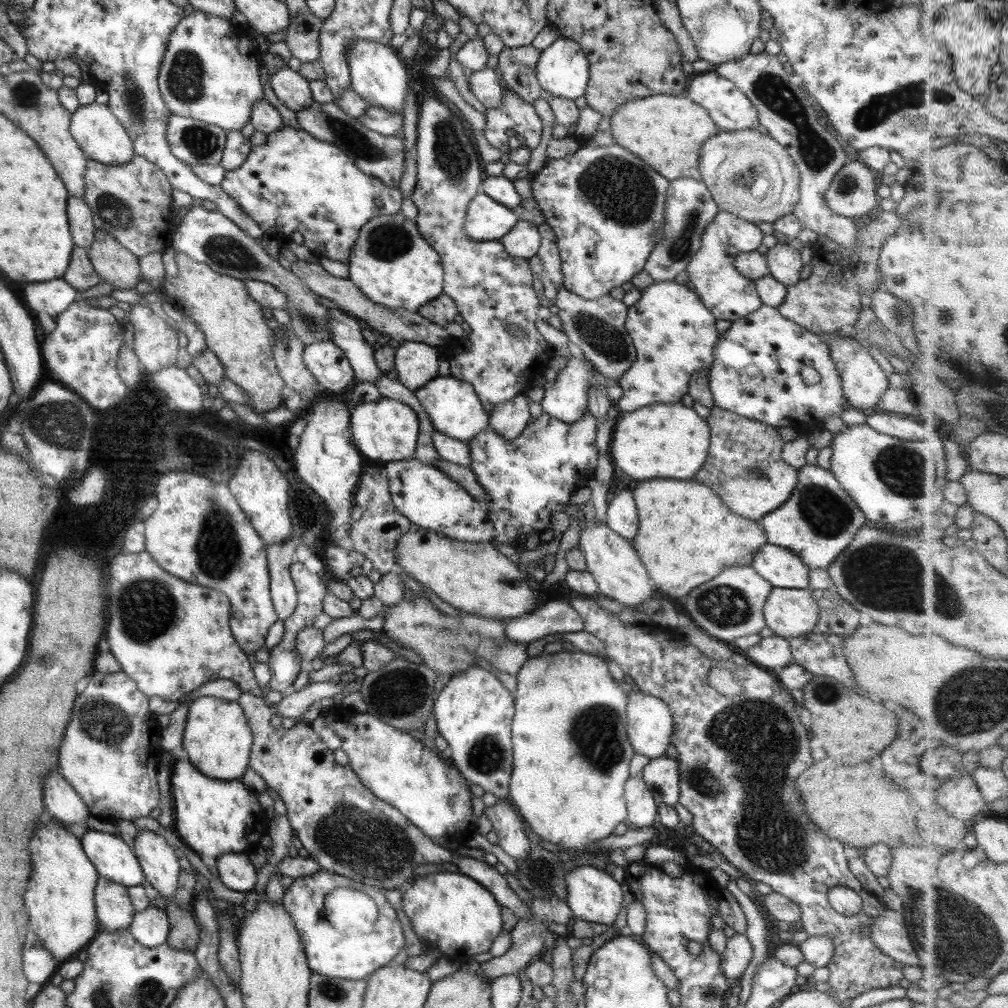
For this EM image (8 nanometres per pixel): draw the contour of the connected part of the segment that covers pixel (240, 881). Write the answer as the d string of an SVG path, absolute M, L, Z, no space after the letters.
M225 853L216 858L216 872L220 882L233 892L246 893L253 889L256 869L247 853Z

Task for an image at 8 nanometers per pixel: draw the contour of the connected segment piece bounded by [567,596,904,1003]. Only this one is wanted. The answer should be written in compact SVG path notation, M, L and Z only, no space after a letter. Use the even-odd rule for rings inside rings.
M569 596L567 603L581 617L582 630L591 633L604 644L605 659L615 662L624 674L628 674L638 690L654 696L667 704L672 712L673 728L670 743L677 752L675 760L678 766L679 804L692 816L692 828L715 847L731 865L740 871L743 877L752 883L761 882L771 887L792 903L798 904L801 911L800 922L807 937L829 935L832 938L834 952L826 964L828 968L829 990L825 992L837 1003L846 998L852 1000L873 988L887 988L903 984L902 968L904 964L885 956L871 939L860 933L860 927L870 926L873 919L881 914L890 903L889 899L880 899L863 889L859 881L847 869L847 860L843 855L843 844L838 840L827 840L803 814L801 800L793 790L793 780L811 766L809 748L807 748L807 730L799 724L793 712L793 700L785 688L769 672L747 664L737 666L732 660L723 661L705 657L697 648L693 648L681 638L677 644L663 632L643 632L635 625L624 623L615 613L599 607L592 597L581 600ZM711 668L730 670L740 680L744 693L739 696L723 696L713 690L707 682L707 671ZM834 886L850 888L857 892L862 900L858 916L844 917L835 912L827 902L827 893Z

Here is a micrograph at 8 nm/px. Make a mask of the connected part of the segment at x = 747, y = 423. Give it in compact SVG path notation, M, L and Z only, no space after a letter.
M715 406L710 409L704 421L709 427L709 446L703 466L699 468L699 472L695 472L693 480L699 480L699 484L707 484L707 488L711 488L719 500L726 504L727 510L737 517L758 522L761 517L779 508L779 505L787 500L797 482L797 470L781 459L779 454L783 443L775 428Z

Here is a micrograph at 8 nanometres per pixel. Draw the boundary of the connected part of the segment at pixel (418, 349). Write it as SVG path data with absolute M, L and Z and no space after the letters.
M415 341L400 343L394 351L394 368L398 381L414 392L438 376L439 359L438 351L431 345Z

